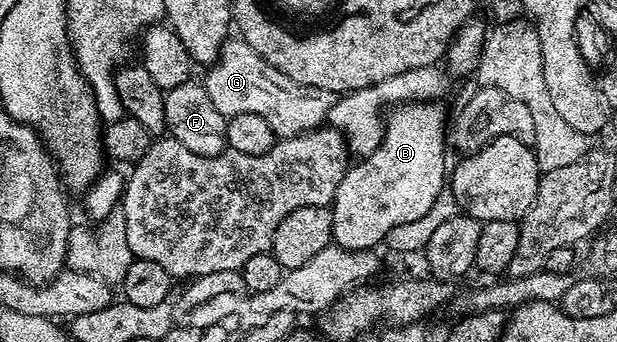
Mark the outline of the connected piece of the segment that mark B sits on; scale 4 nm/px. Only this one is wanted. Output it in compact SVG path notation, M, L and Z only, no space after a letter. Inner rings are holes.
M414 100L396 105L384 117L385 137L373 153L358 159L347 171L339 190L335 190L332 202L333 239L347 250L373 250L377 243L392 237L403 225L423 218L434 205L441 191L447 188L447 175L444 172L443 160L447 145L447 120L440 103L432 100Z

